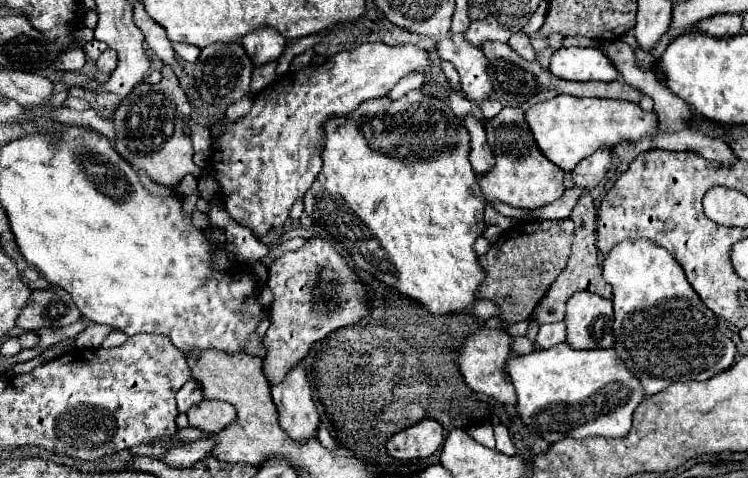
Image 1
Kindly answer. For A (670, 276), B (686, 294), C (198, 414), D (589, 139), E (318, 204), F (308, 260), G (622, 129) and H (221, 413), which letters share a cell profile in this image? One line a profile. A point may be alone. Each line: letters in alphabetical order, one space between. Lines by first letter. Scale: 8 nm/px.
A B
C H
D G
E
F

